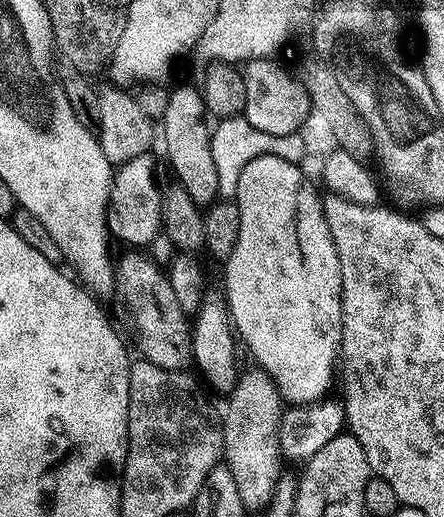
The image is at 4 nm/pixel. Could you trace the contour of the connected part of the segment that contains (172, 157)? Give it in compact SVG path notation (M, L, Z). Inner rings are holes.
M195 84L181 85L169 91L169 104L165 109L165 115L160 118L161 139L165 141L167 159L176 175L176 182L183 186L183 189L193 199L195 205L206 207L218 198L217 170L215 168L211 152L211 127L205 115L207 108L204 103L202 90Z

